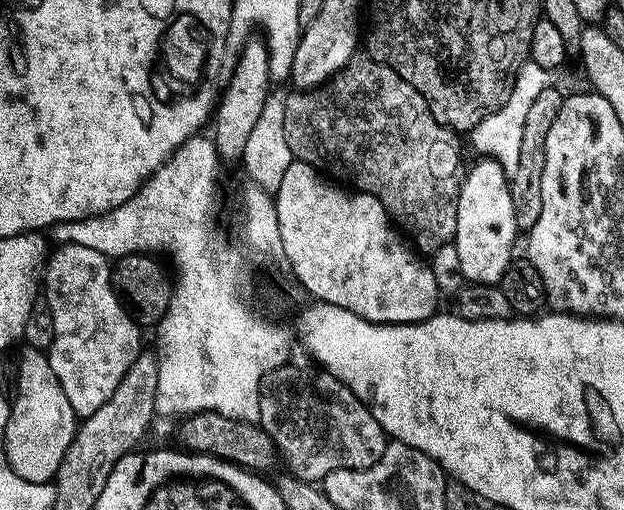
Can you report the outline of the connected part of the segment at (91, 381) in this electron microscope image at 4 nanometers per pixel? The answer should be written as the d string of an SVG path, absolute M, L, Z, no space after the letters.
M73 242L63 243L55 248L57 250L53 254L51 251L46 262L46 269L42 274L42 294L43 297L44 294L48 297L46 309L54 320L54 340L46 353L54 376L58 376L58 384L62 392L66 392L66 400L70 408L81 419L85 419L110 399L127 369L141 354L140 333L142 330L122 308L118 296L112 291L110 262L105 254L94 252L94 248L82 248L82 244Z

